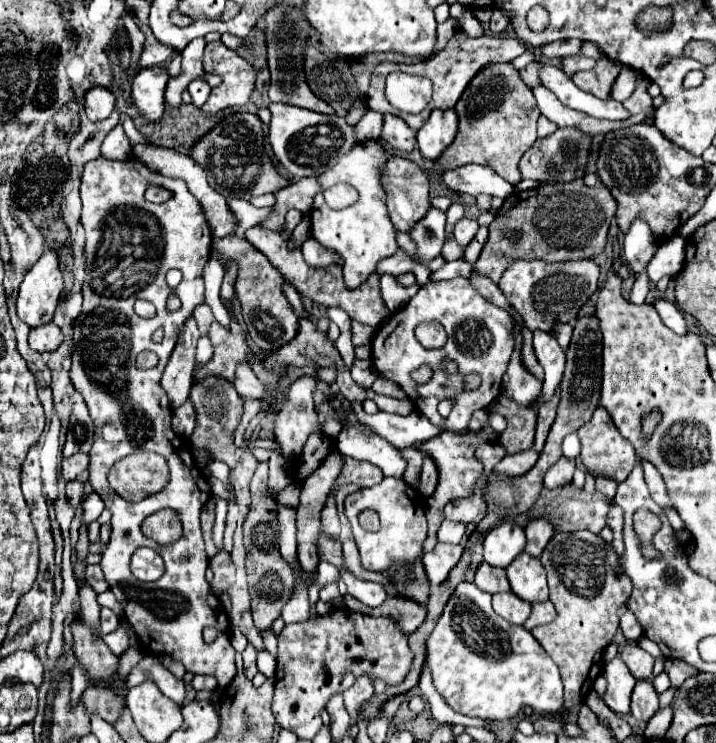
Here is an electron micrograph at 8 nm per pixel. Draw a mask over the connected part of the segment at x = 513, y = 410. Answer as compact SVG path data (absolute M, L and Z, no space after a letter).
M500 396L488 410L502 414L508 422L508 428L500 434L498 440L506 454L516 454L532 448L538 410L520 410L520 406L516 406L516 402L506 396Z

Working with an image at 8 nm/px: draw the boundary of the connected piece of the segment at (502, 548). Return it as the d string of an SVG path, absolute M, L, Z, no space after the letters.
M500 522L484 536L484 562L506 568L526 546L524 530L514 522Z

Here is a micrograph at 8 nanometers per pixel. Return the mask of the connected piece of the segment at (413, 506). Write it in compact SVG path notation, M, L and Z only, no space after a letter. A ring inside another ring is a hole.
M384 478L378 486L362 488L346 496L346 514L352 524L354 540L362 558L362 566L372 572L386 572L390 564L414 564L424 554L426 516L422 494L398 478ZM372 508L380 516L380 530L368 532L358 524L358 512Z

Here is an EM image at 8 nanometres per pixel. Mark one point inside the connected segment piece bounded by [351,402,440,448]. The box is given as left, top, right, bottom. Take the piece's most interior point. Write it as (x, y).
(402, 431)

